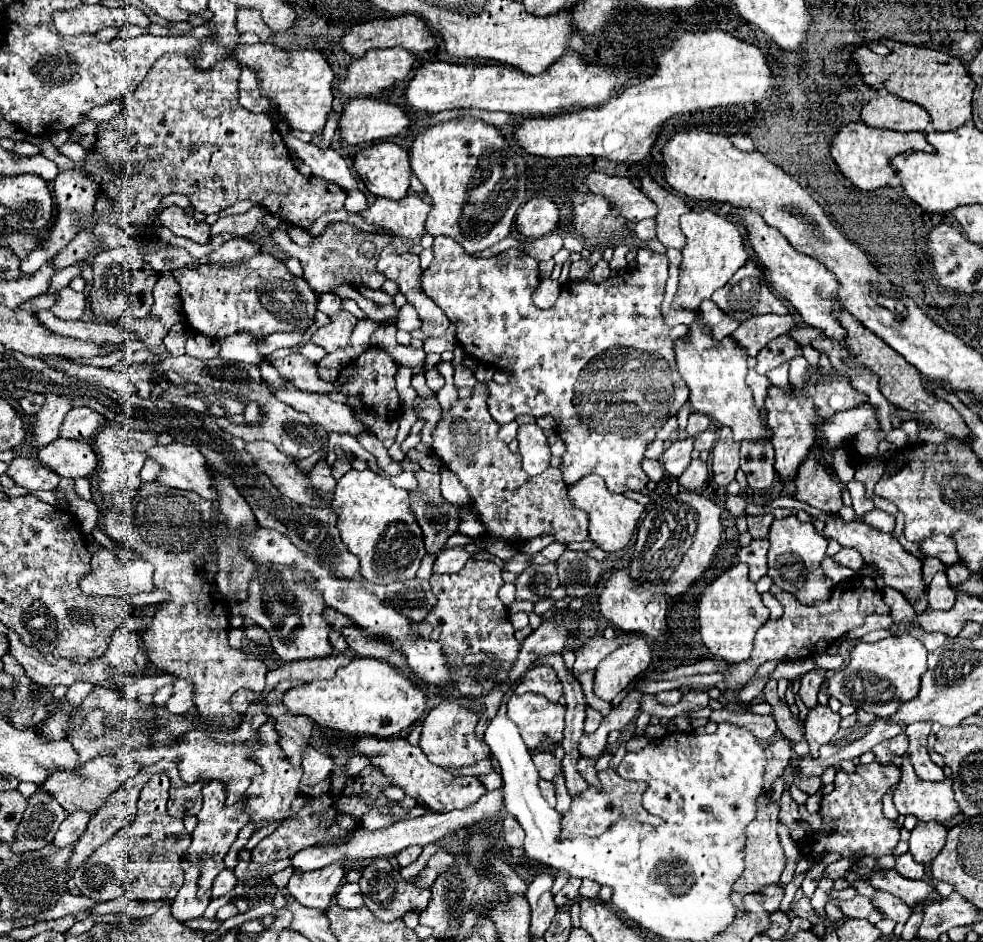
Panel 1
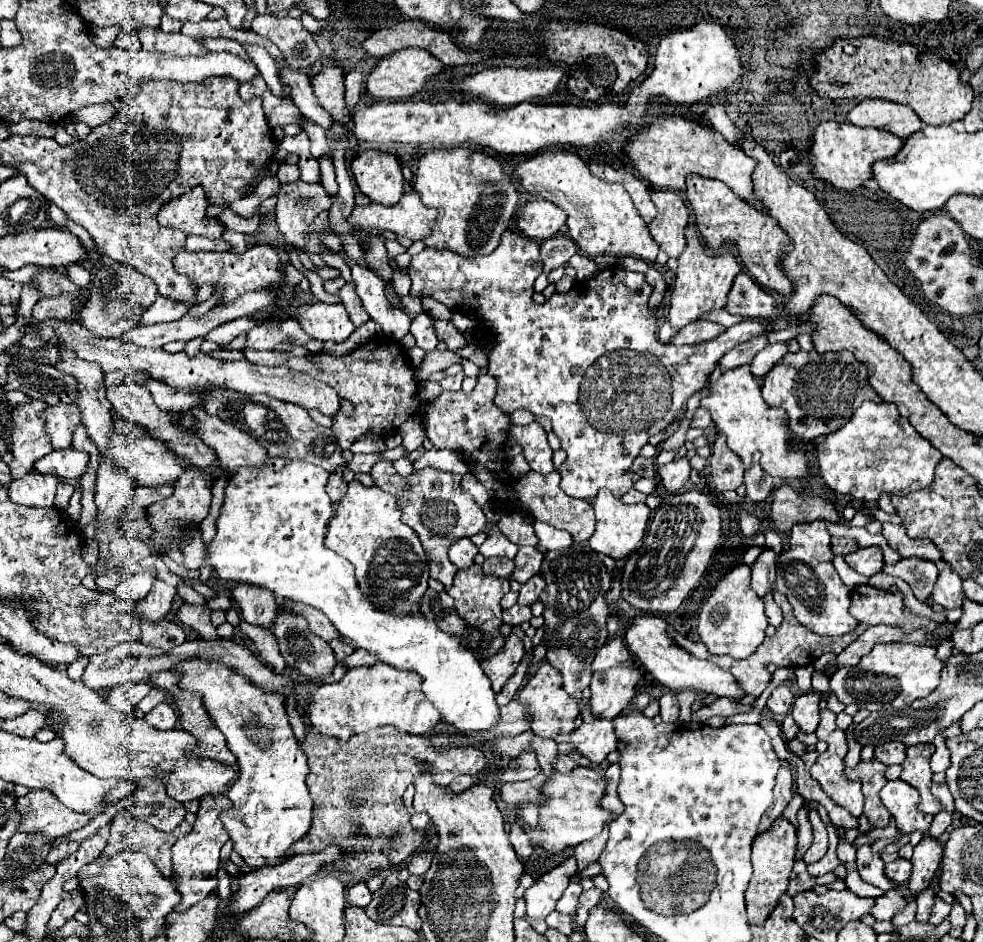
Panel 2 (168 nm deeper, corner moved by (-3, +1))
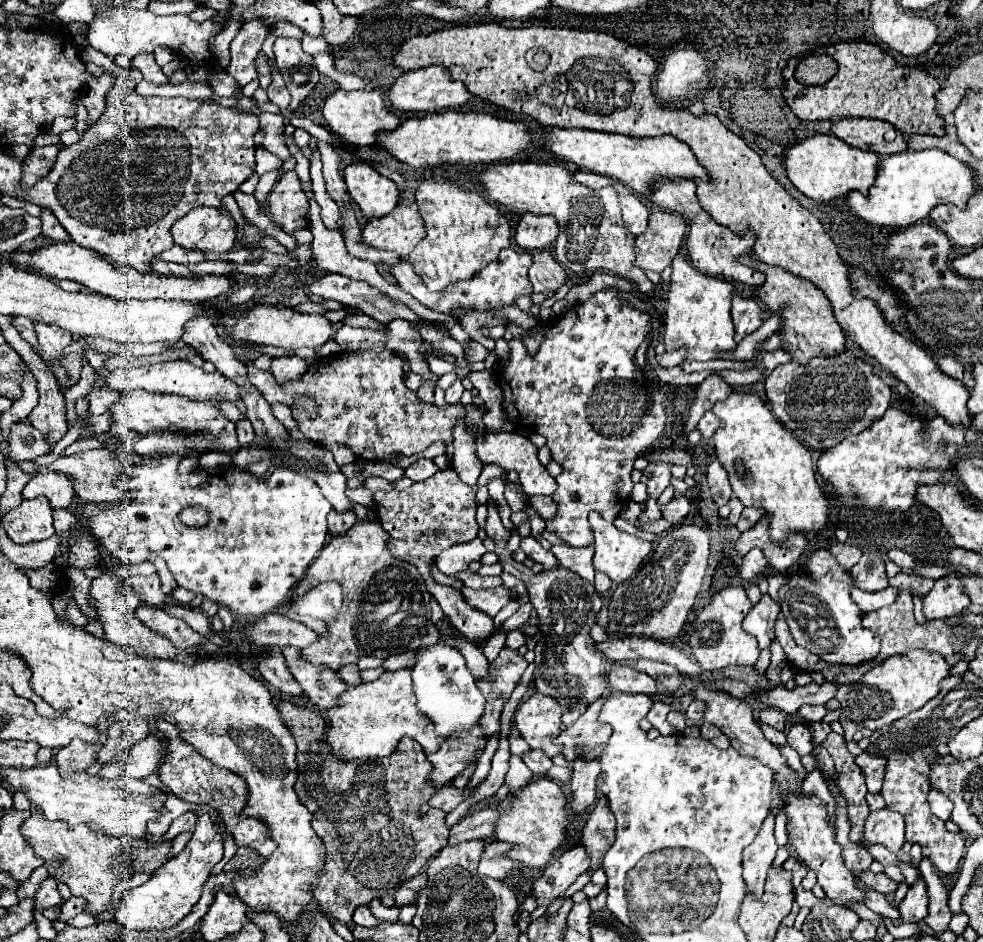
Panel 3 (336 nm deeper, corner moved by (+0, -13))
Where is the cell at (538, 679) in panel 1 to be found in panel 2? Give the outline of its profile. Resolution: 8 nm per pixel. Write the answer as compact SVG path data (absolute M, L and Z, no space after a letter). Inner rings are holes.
M541 662L537 666L533 676L521 686L517 698L521 698L521 702L529 706L529 714L533 716L531 730L537 736L555 738L557 734L567 734L567 732L571 732L575 728L573 720L579 716L577 702L563 690L563 686L561 686L561 672L555 666L549 666L549 662Z

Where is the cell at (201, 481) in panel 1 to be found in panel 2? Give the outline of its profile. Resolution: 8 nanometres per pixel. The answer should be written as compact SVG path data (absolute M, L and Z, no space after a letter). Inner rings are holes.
M115 434L109 442L107 454L113 458L117 466L121 466L123 470L129 470L129 474L137 478L139 486L163 486L163 484L179 480L179 476L183 474L181 458L169 448L167 442L159 438L151 438L151 436L149 438L129 438L125 434Z

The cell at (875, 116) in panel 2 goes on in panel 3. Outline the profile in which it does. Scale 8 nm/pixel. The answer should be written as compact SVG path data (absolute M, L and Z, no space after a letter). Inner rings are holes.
M840 118L836 124L832 124L830 132L854 148L876 152L880 156L900 154L906 150L904 134L884 120Z

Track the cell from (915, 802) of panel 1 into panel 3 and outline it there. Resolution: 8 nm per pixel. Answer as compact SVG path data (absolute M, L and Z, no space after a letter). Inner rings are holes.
M884 808L870 812L866 820L866 830L864 830L864 844L882 844L890 852L898 852L904 844L904 820L898 816L898 812Z

